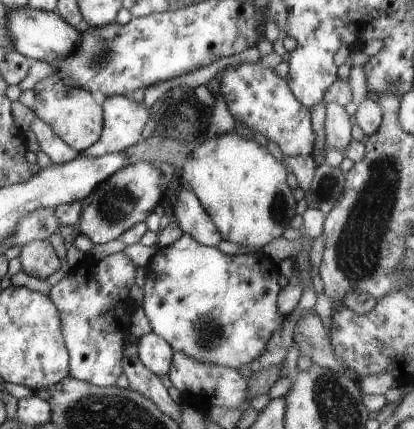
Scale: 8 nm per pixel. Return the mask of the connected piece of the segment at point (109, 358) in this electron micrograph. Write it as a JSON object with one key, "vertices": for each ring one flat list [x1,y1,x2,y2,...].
{"vertices":[[124,251,108,255,100,262,94,272,90,272,90,280,86,286,86,268,76,266,65,278,48,290,51,298,60,311,60,324,71,355,70,376,92,383,99,387,114,386,118,376,122,374,124,360,124,328,128,314,116,314,116,306,128,300,128,292,134,284,136,266]]}

